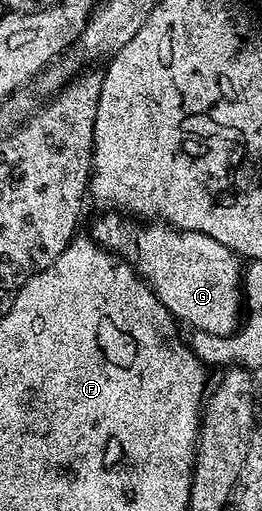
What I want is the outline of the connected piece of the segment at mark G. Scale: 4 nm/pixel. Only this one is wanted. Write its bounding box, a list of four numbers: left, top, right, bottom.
[93,212,244,337]

